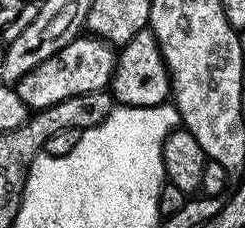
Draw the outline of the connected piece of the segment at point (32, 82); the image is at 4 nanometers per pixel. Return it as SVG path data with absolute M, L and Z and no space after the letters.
M78 36L67 44L67 48L59 48L51 60L43 60L39 68L31 68L27 76L16 82L19 100L23 100L30 111L36 112L51 108L51 104L59 104L59 100L67 100L67 96L79 96L79 92L104 90L112 83L117 56L118 51L101 38Z

